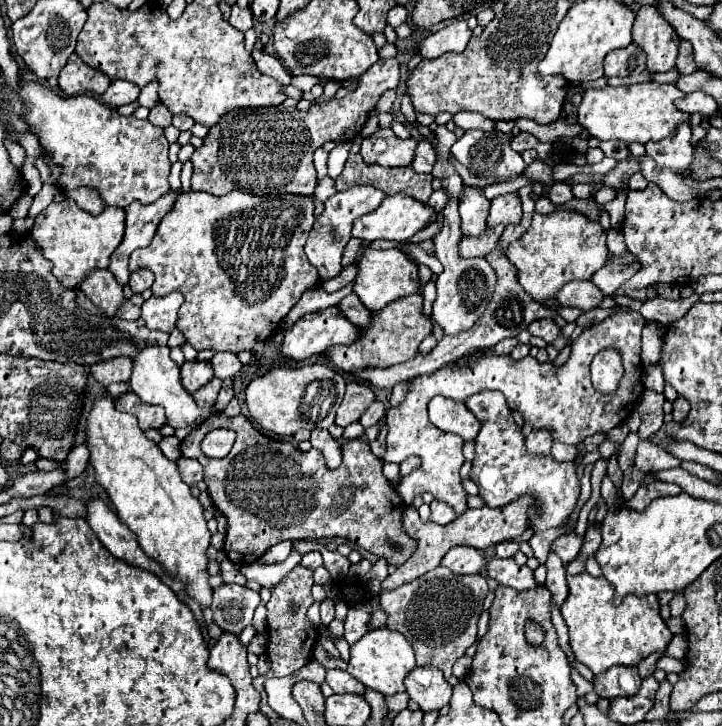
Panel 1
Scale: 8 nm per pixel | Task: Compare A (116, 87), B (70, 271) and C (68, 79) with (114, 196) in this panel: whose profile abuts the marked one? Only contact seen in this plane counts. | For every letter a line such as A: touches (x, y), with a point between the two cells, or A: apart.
A: touches (106, 103)
B: touches (115, 206)
C: touches (73, 95)

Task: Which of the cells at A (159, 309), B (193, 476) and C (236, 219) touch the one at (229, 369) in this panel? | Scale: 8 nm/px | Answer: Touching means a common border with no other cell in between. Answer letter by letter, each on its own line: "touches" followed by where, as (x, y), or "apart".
A: apart
B: apart
C: touches (227, 350)

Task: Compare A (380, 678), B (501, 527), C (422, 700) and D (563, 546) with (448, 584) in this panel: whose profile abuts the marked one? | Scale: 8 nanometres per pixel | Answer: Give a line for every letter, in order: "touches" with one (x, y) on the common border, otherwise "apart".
A: touches (407, 639)
B: touches (411, 580)
C: touches (434, 667)
D: apart

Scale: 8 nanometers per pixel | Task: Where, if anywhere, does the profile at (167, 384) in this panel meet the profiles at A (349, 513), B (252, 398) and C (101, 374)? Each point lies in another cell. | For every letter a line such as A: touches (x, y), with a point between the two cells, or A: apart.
A: touches (211, 416)
B: apart
C: touches (132, 369)

